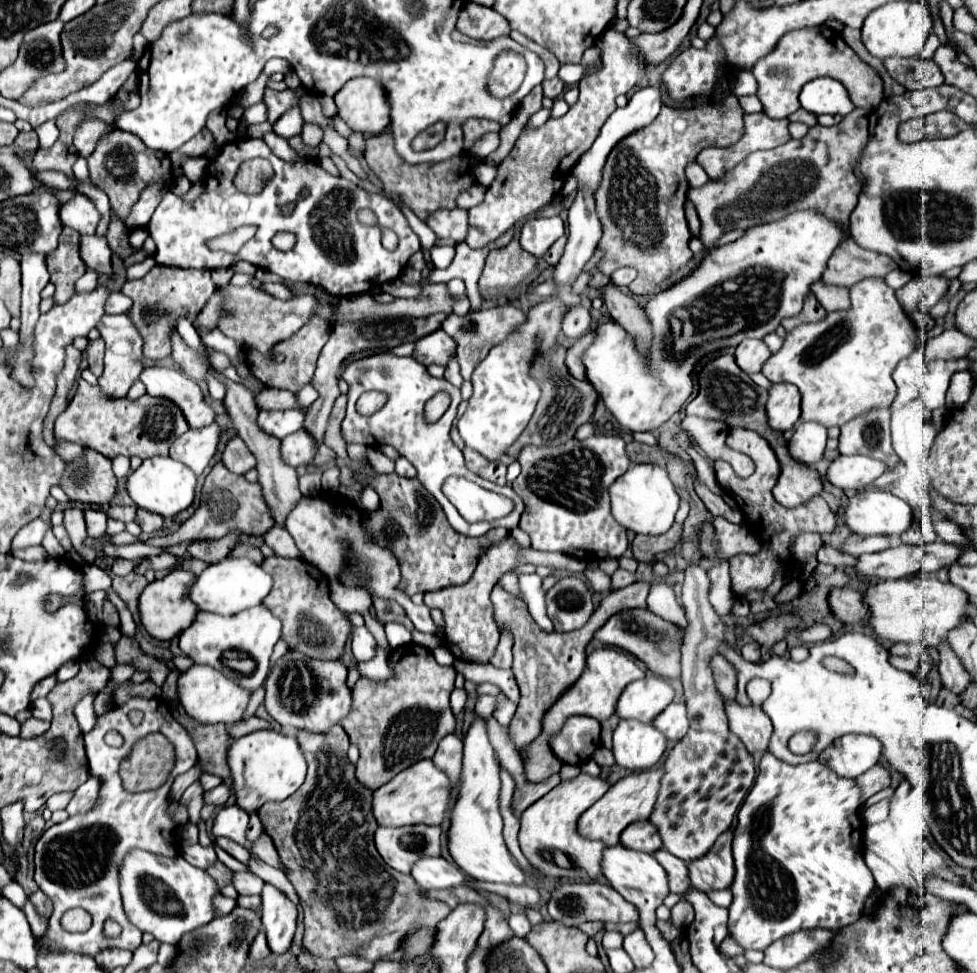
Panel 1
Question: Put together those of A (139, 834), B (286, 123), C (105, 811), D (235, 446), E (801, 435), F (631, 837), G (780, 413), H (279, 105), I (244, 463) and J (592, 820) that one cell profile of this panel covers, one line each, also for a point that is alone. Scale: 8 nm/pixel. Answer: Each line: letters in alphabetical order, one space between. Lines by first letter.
A C
B
D I
E
F
G
H
J

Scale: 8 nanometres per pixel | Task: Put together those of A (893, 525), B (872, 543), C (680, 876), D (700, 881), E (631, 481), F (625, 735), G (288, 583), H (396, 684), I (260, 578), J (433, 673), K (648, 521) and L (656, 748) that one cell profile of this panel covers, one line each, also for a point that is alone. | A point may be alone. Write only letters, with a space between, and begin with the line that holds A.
A
B
C
D
E K
F L
G
H J
I

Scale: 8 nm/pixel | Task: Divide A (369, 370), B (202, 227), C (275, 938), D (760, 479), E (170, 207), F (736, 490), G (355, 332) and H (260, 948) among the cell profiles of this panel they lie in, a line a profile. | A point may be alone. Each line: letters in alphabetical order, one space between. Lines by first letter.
A
B E
C
D F
G
H

